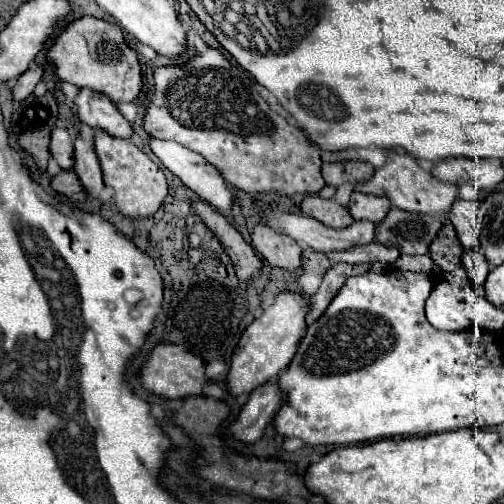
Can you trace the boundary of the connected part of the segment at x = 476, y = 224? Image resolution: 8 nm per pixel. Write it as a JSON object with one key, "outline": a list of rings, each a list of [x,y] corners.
{"outline":[[[479,198],[474,201],[457,199],[449,211],[449,219],[457,231],[457,239],[467,251],[479,245],[479,233],[483,227],[479,203],[481,203]]]}

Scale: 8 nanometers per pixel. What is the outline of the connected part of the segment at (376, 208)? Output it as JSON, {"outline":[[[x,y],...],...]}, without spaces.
{"outline":[[[353,191],[347,209],[349,209],[349,213],[351,213],[351,217],[355,221],[379,223],[387,215],[387,211],[389,211],[389,201],[381,199],[381,197],[363,195],[363,193]]]}

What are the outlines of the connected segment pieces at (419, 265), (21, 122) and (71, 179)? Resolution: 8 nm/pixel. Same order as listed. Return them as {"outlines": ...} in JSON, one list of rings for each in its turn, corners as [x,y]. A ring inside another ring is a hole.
{"outlines":[[[[400,255],[395,263],[396,269],[399,271],[423,272],[429,273],[429,275],[439,275],[441,273],[441,269],[435,265],[429,255]]],[[[51,93],[43,97],[27,97],[17,105],[9,121],[9,137],[13,145],[21,145],[25,153],[29,153],[39,171],[45,171],[49,161],[49,139],[51,129],[57,121],[57,103]]],[[[59,171],[51,179],[51,189],[57,195],[63,195],[73,203],[79,203],[85,199],[85,191],[83,191],[83,187],[81,187],[81,183],[73,171]]]]}

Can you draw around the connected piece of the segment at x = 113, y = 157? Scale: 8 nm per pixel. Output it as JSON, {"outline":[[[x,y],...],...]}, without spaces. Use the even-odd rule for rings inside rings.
{"outline":[[[95,131],[95,153],[101,163],[103,181],[107,187],[115,189],[115,209],[131,219],[143,219],[155,215],[167,197],[167,181],[159,165],[155,165],[139,147],[127,139],[109,137],[105,131]]]}

